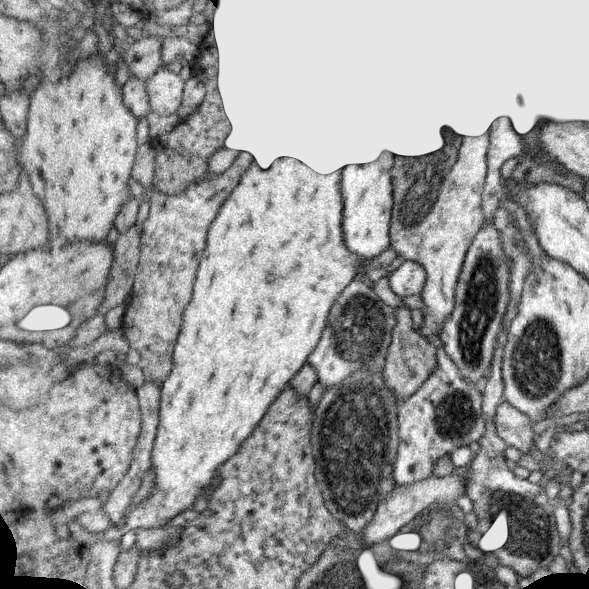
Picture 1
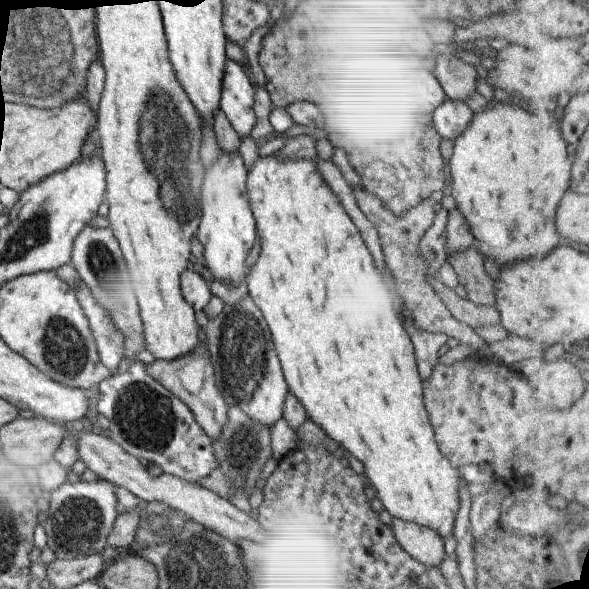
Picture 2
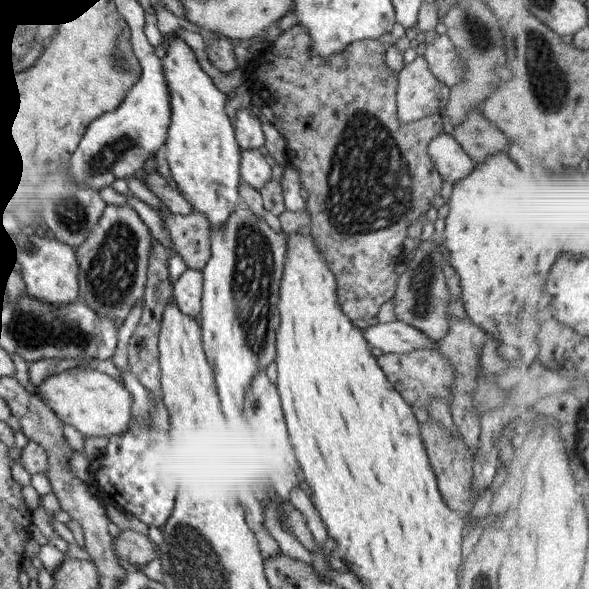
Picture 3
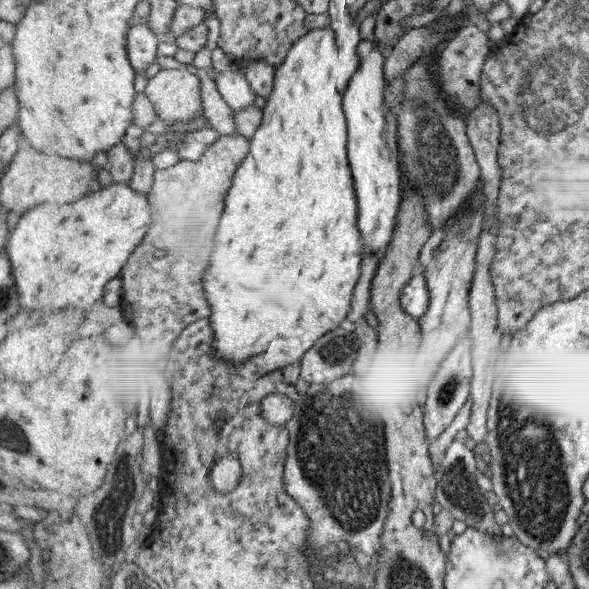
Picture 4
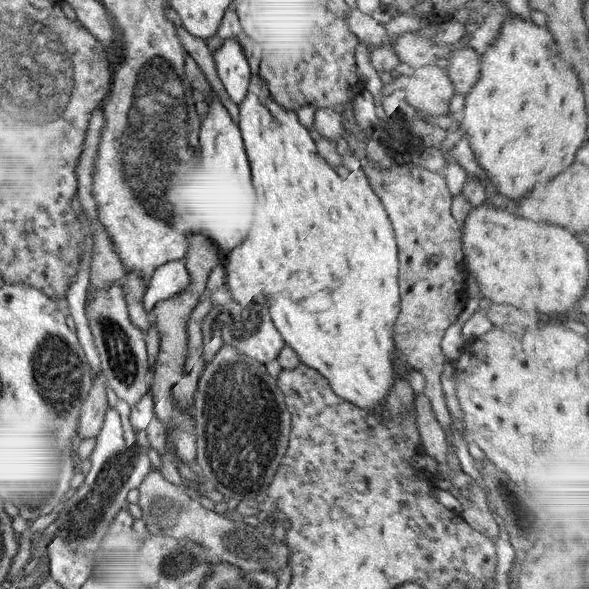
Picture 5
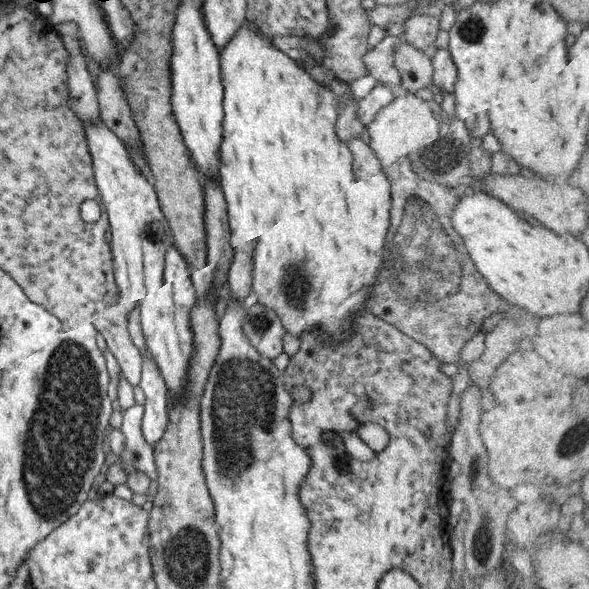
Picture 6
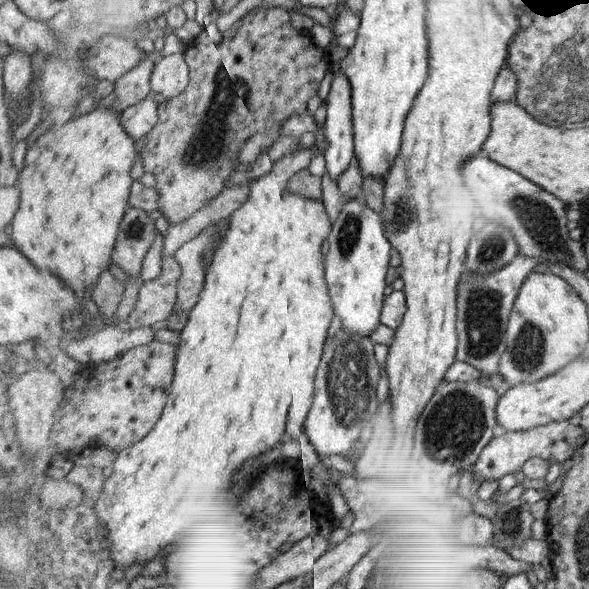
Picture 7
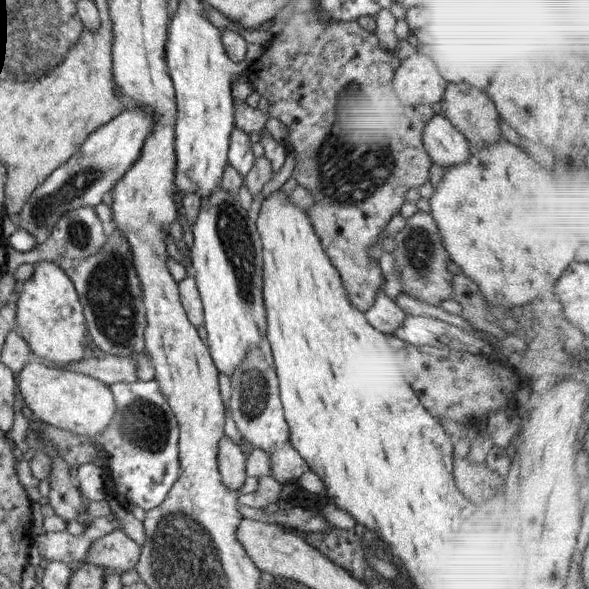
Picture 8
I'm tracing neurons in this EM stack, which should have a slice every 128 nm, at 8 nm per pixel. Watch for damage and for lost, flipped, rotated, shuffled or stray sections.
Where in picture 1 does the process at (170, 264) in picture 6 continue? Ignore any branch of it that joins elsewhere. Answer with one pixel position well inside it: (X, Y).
(408, 280)

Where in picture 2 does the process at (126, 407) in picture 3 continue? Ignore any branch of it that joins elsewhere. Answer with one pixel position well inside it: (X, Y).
(0, 371)

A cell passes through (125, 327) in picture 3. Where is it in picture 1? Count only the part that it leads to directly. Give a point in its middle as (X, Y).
(449, 411)

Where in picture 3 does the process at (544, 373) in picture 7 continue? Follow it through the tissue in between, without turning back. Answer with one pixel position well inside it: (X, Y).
(49, 267)

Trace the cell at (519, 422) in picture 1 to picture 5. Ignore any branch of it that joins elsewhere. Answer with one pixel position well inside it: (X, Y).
(90, 421)

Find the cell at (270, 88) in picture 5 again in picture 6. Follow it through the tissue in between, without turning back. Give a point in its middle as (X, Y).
(343, 51)

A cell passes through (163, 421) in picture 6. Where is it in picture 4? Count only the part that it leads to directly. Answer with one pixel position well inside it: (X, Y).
(451, 388)

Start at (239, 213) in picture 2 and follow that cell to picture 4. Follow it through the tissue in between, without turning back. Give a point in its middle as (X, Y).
(370, 123)

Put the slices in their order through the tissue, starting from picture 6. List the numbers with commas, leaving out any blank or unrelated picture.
6, 4, 5, 1, 2, 7, 8, 3

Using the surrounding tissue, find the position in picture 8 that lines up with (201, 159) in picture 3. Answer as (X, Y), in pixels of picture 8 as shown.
(196, 162)

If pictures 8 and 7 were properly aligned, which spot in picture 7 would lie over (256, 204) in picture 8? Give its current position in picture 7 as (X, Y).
(314, 231)

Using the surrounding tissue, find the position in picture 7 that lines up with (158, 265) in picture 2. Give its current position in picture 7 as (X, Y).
(424, 281)

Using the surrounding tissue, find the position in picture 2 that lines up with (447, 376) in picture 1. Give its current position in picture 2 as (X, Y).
(158, 383)

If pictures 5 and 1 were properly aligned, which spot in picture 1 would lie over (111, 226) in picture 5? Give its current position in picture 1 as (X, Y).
(466, 208)

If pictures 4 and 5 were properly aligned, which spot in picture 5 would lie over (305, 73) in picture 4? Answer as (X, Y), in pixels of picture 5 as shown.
(276, 98)

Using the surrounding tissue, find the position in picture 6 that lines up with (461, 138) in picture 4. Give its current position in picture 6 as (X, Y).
(120, 129)

